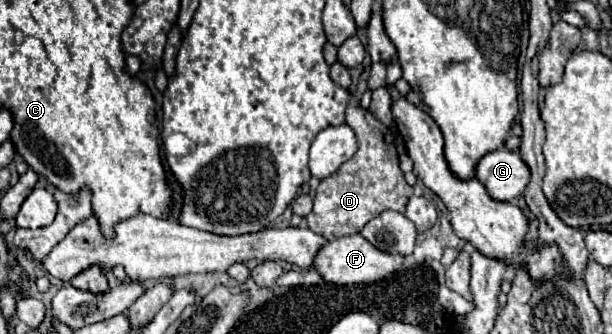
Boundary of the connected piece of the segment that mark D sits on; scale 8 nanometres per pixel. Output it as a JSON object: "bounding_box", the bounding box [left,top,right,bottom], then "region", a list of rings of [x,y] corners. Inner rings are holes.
{"bounding_box":[307,69,413,239],"region":[[[369,69],[363,71],[357,91],[345,111],[345,123],[355,131],[359,149],[357,153],[327,181],[321,181],[317,187],[317,195],[313,201],[313,211],[307,215],[307,223],[313,231],[323,235],[325,239],[337,239],[345,235],[361,233],[361,229],[383,211],[405,213],[407,201],[413,197],[413,187],[407,185],[403,171],[399,169],[399,159],[395,151],[395,135],[385,127],[379,119],[375,119],[367,109],[359,105],[361,95],[367,91],[365,81],[369,77]]]}

